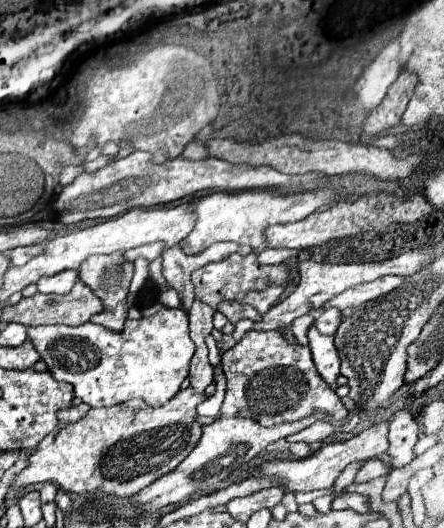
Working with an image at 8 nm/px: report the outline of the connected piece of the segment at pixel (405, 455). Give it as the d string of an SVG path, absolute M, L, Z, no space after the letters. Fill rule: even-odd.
M396 409L390 415L390 457L394 467L404 467L414 459L414 443L420 431L408 409Z

